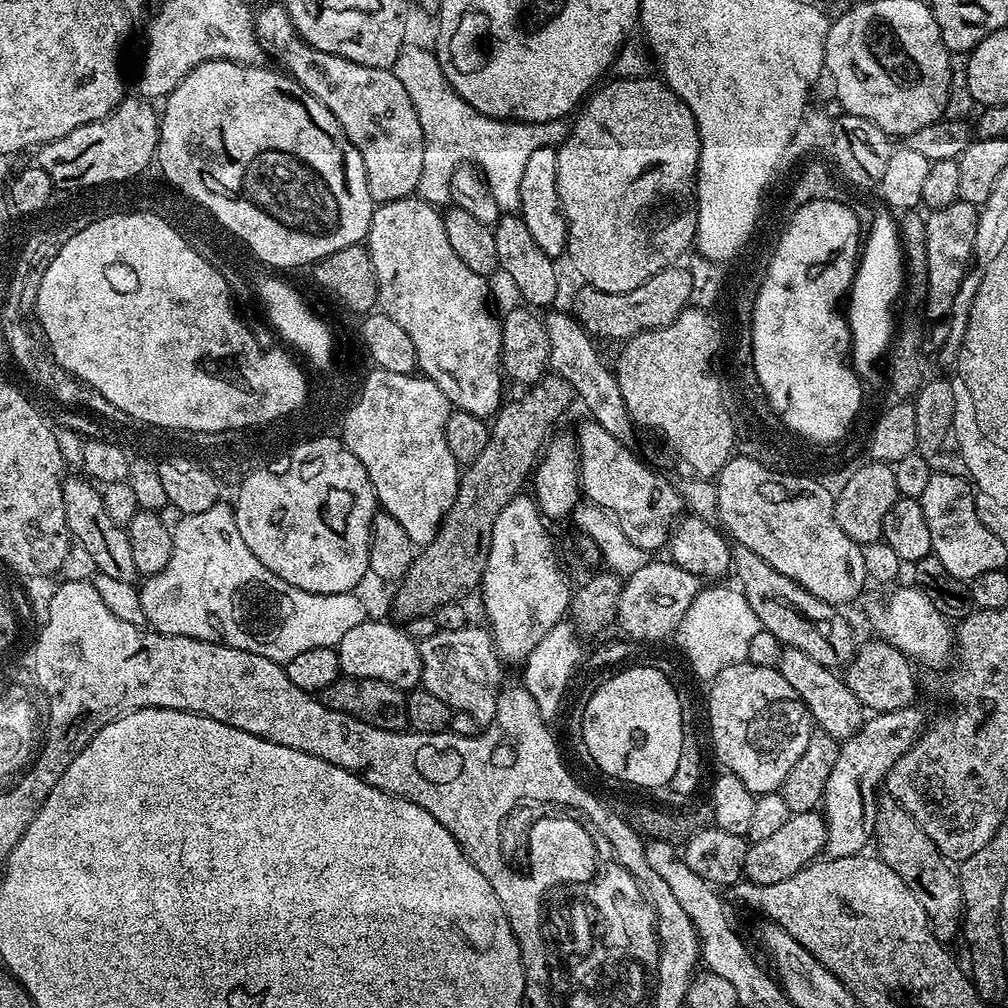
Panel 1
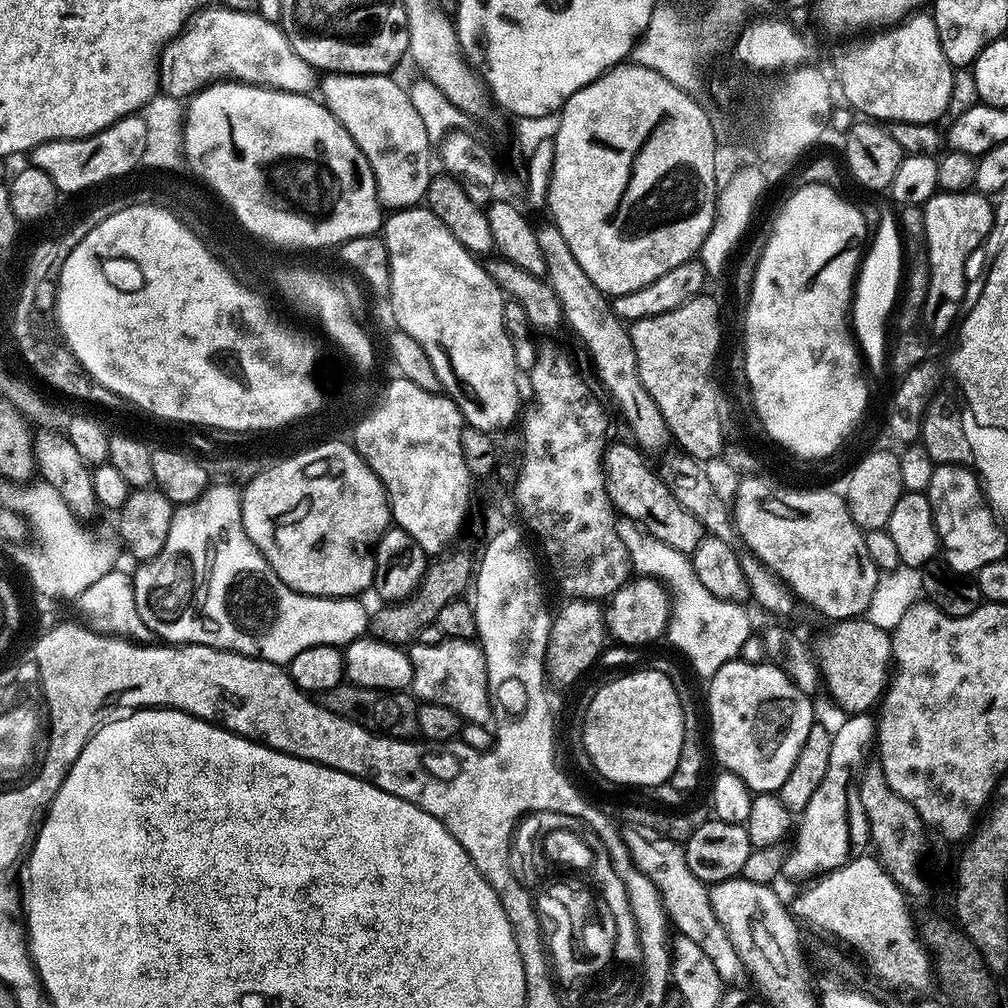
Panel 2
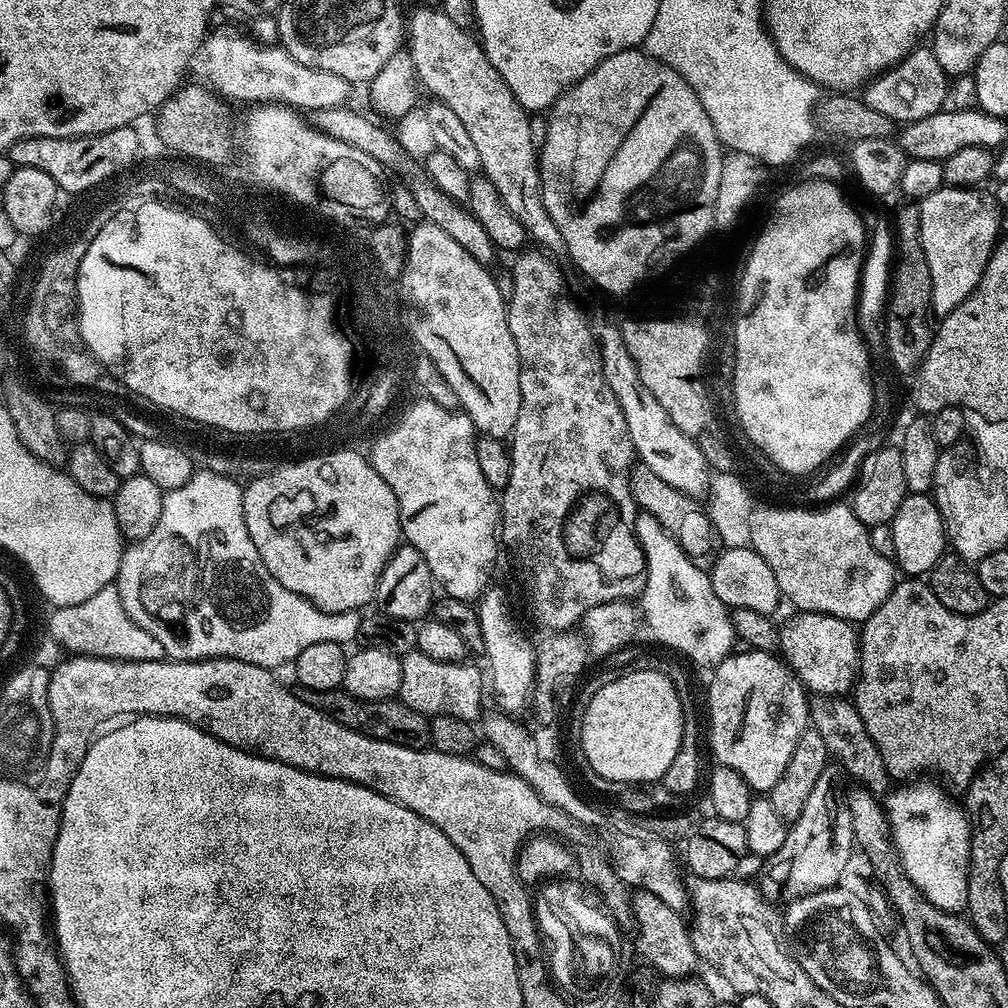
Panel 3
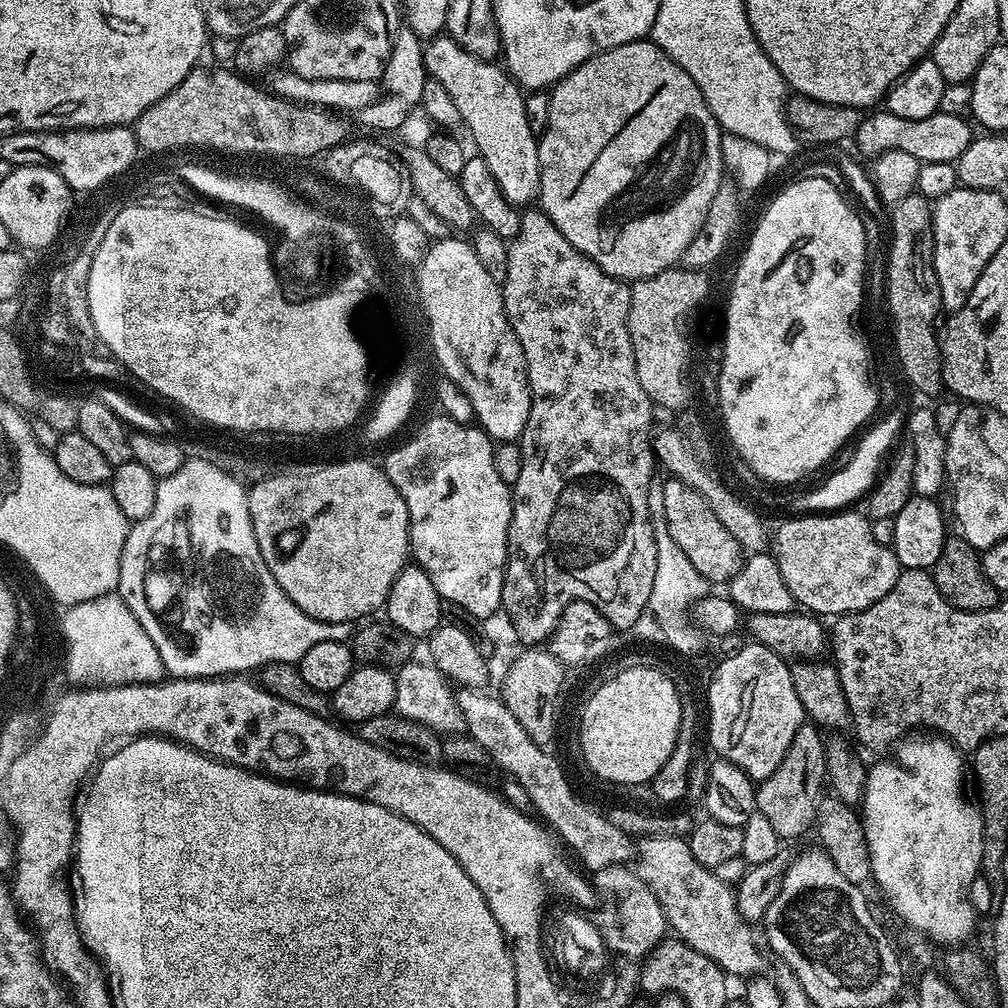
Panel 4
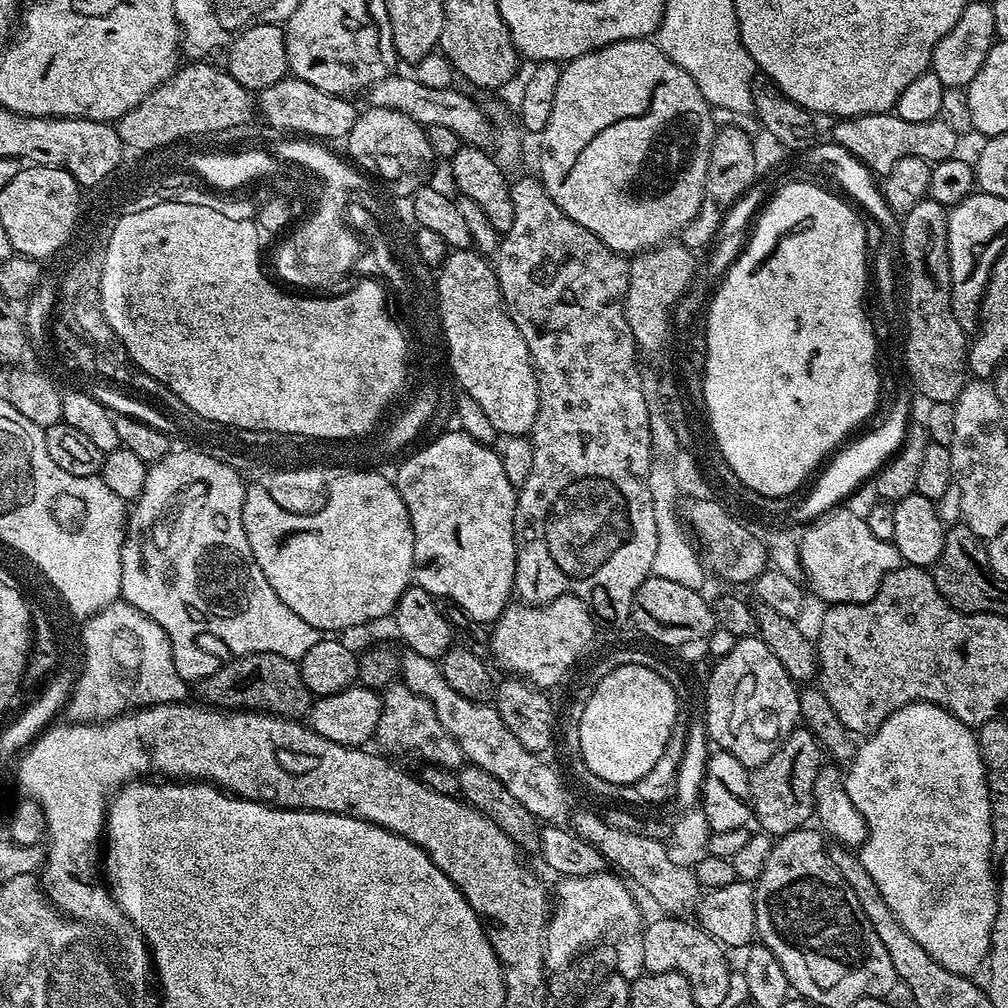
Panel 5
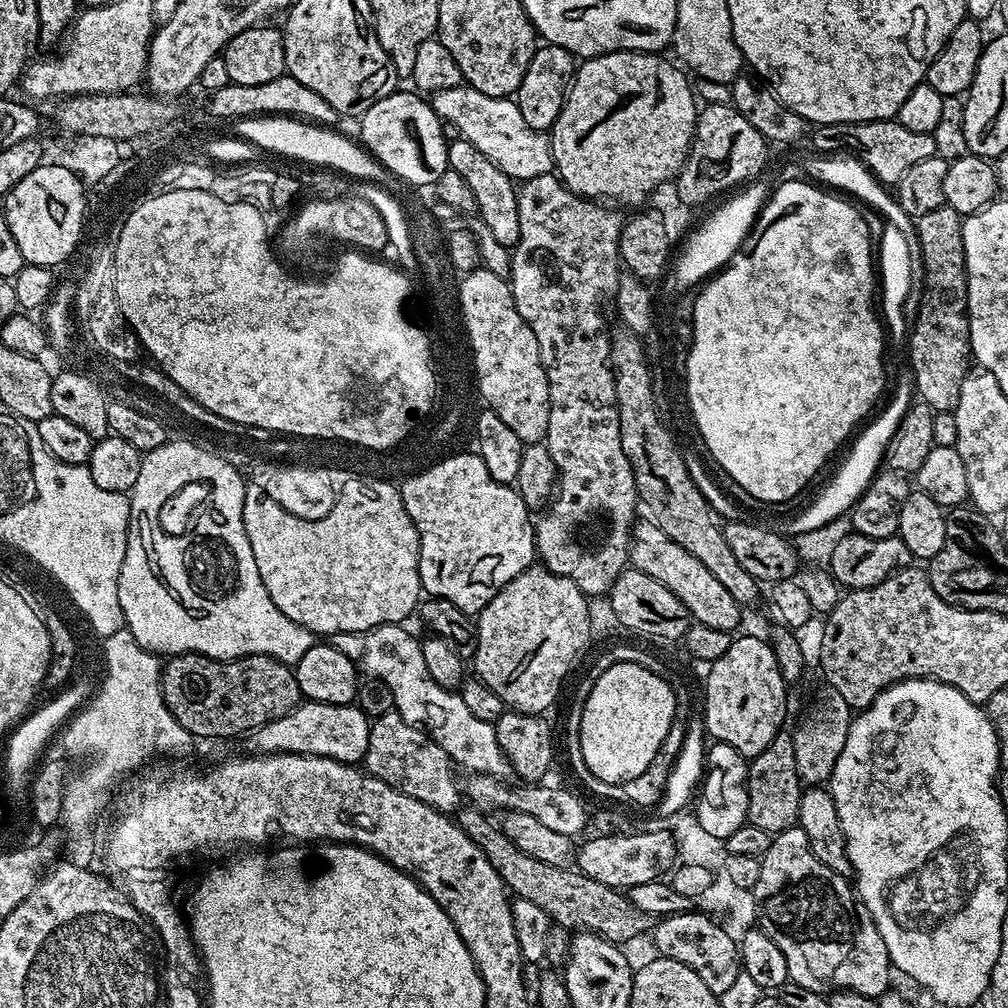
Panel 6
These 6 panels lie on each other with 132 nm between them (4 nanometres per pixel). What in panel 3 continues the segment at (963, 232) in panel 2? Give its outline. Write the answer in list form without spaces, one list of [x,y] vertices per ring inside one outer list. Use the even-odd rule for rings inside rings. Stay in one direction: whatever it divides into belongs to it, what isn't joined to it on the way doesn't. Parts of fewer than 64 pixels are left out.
[[[951,186],[939,188],[930,198],[919,201],[918,207],[920,245],[932,283],[931,311],[943,318],[958,310],[978,286],[1002,232],[1000,212],[995,202],[987,200],[980,190]]]

